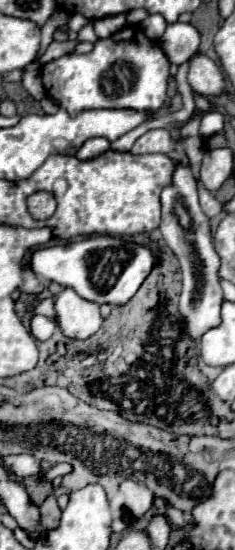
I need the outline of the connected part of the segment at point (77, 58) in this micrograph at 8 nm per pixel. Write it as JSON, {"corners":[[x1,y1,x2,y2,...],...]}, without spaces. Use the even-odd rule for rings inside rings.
{"corners":[[124,27,122,31,110,35,108,39,98,39,92,53,86,55,68,53,50,63,44,63,40,67,40,77,46,93,54,101,58,101,58,105,66,109,70,117,86,109,146,109,150,113,156,113,162,109,166,101,166,89,170,77,168,69,170,69,170,61,162,53,158,43,150,41,140,27]]}

